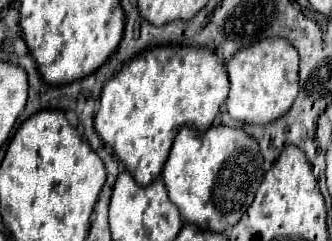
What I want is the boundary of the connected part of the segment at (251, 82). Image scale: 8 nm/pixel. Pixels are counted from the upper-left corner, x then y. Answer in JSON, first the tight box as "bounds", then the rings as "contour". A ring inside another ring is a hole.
{"bounds":[225,38,299,124],"contour":[[[265,38],[235,52],[227,62],[231,90],[225,104],[229,116],[247,124],[269,124],[281,118],[295,102],[299,64],[297,50],[285,38]]]}

